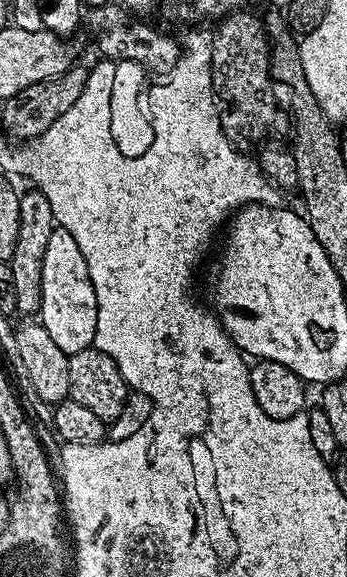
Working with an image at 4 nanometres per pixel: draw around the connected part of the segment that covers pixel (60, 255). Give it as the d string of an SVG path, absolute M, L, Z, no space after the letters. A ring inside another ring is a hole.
M55 226L52 237L48 237L48 250L44 252L42 266L42 309L40 322L48 329L48 337L60 345L60 349L69 356L80 353L94 345L96 333L96 289L88 277L88 264L76 237L63 227Z

